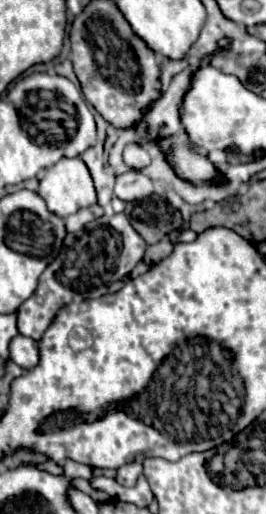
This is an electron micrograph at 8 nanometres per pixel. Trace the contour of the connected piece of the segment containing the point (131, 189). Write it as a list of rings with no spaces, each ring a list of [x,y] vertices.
[[[128,170],[116,178],[114,194],[126,202],[128,200],[142,200],[152,194],[152,180],[138,170]]]

